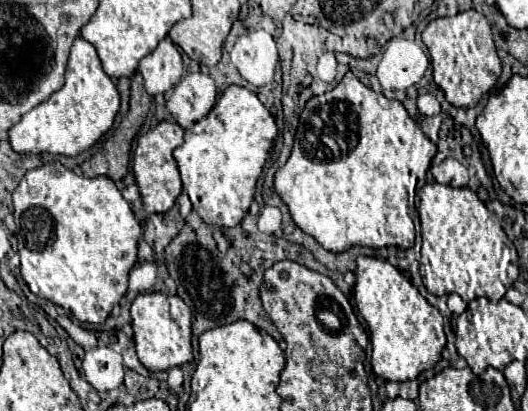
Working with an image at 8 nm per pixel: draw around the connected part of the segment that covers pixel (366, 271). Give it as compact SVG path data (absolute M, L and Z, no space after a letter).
M359 256L355 270L355 306L369 326L373 372L391 382L415 380L421 372L433 368L445 348L443 316L433 308L417 288L387 260Z

